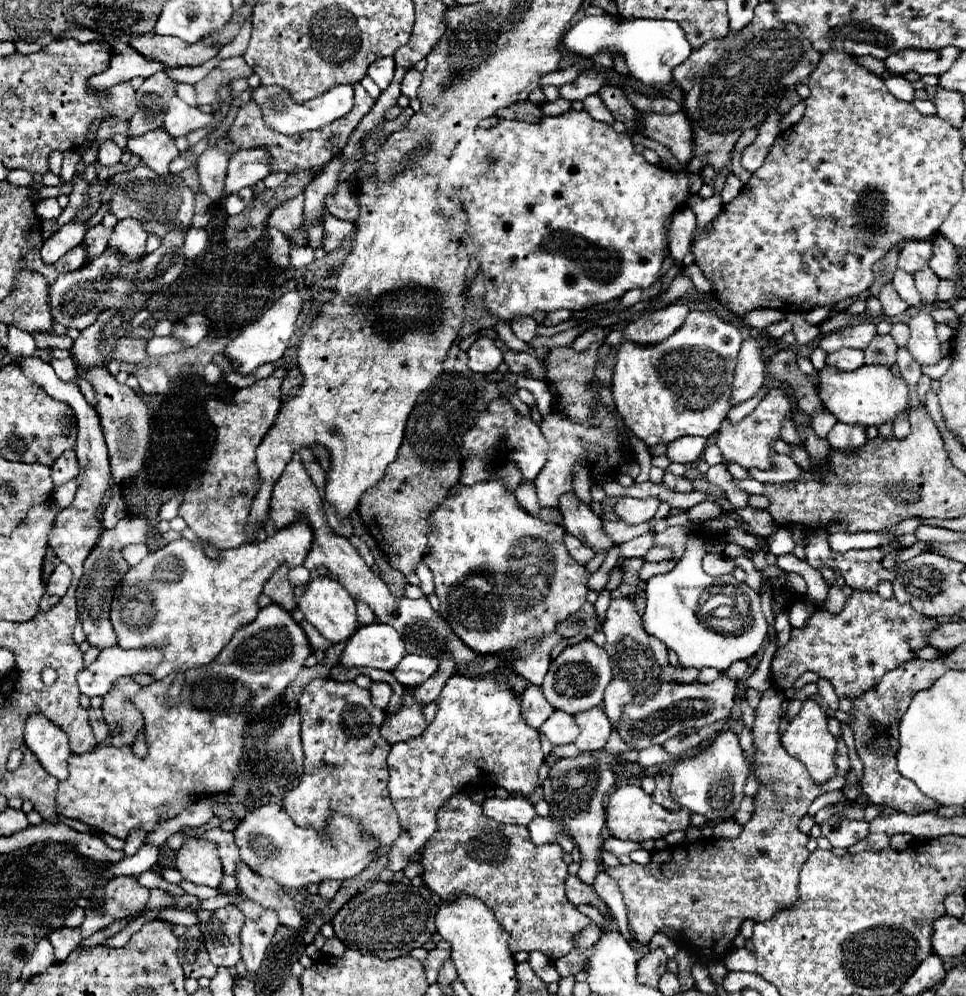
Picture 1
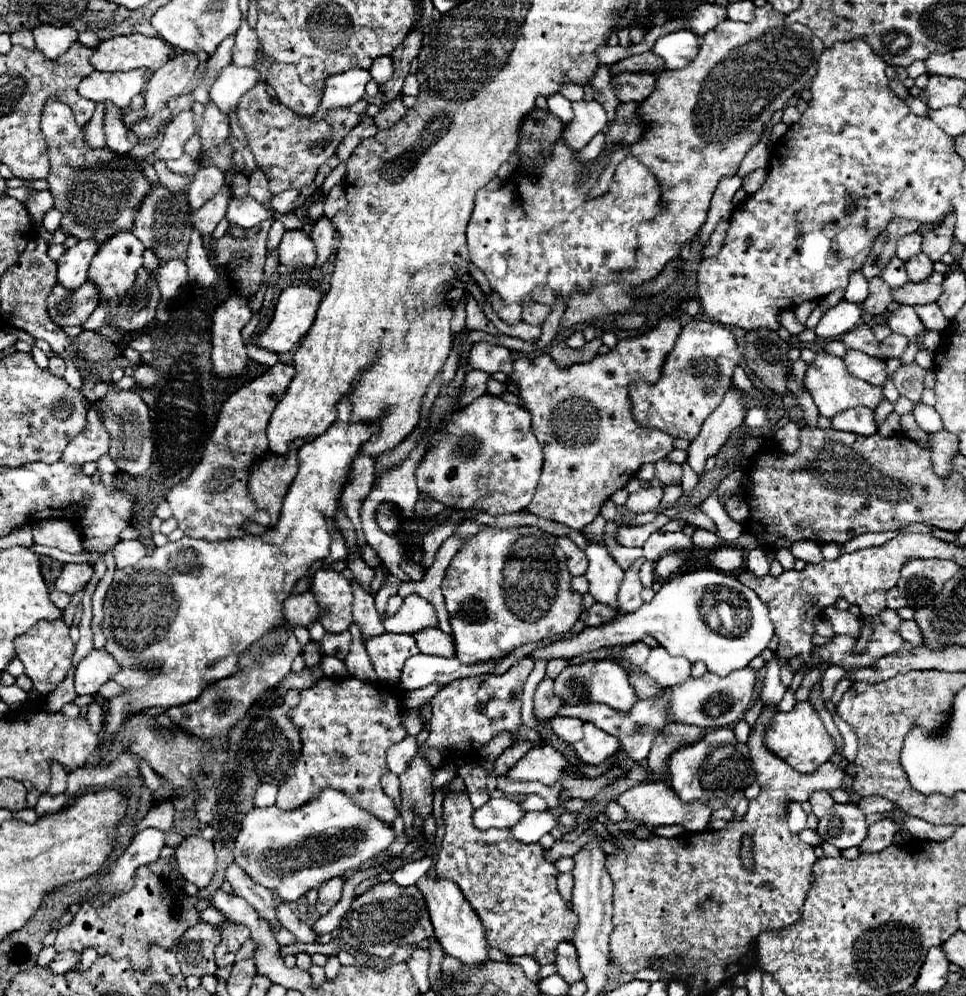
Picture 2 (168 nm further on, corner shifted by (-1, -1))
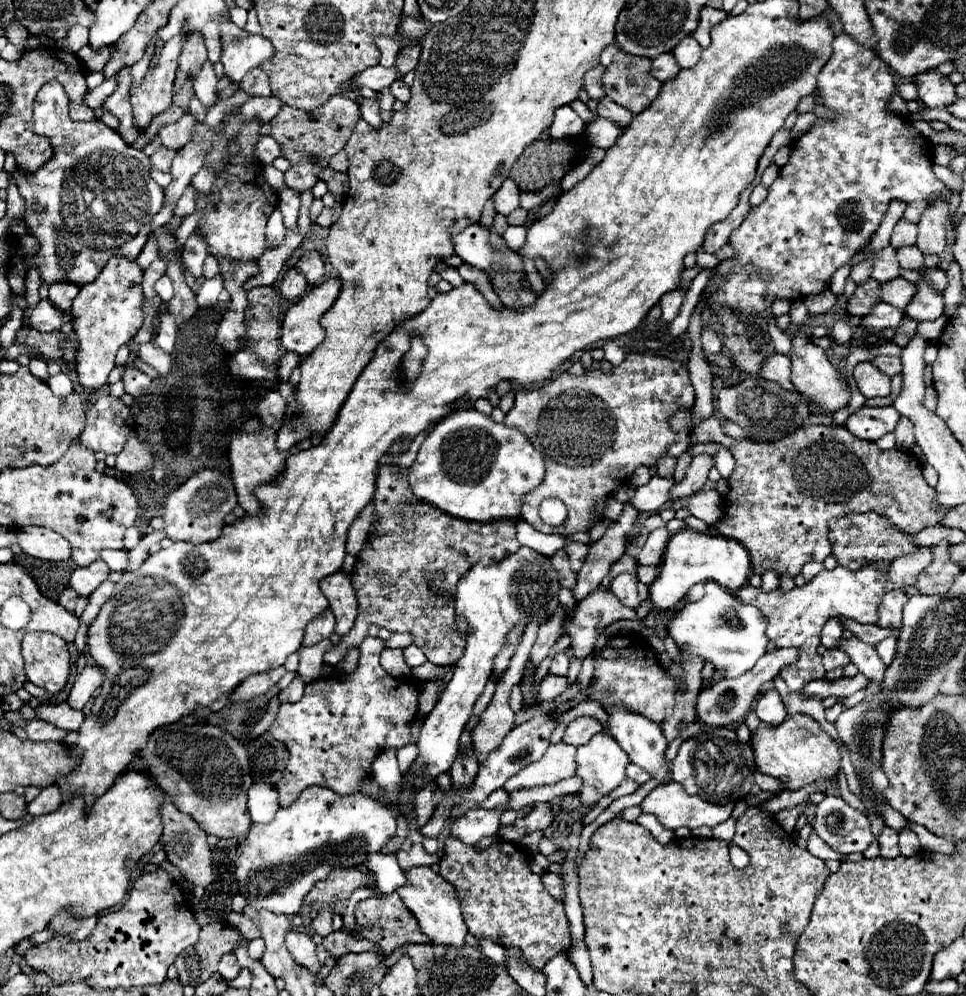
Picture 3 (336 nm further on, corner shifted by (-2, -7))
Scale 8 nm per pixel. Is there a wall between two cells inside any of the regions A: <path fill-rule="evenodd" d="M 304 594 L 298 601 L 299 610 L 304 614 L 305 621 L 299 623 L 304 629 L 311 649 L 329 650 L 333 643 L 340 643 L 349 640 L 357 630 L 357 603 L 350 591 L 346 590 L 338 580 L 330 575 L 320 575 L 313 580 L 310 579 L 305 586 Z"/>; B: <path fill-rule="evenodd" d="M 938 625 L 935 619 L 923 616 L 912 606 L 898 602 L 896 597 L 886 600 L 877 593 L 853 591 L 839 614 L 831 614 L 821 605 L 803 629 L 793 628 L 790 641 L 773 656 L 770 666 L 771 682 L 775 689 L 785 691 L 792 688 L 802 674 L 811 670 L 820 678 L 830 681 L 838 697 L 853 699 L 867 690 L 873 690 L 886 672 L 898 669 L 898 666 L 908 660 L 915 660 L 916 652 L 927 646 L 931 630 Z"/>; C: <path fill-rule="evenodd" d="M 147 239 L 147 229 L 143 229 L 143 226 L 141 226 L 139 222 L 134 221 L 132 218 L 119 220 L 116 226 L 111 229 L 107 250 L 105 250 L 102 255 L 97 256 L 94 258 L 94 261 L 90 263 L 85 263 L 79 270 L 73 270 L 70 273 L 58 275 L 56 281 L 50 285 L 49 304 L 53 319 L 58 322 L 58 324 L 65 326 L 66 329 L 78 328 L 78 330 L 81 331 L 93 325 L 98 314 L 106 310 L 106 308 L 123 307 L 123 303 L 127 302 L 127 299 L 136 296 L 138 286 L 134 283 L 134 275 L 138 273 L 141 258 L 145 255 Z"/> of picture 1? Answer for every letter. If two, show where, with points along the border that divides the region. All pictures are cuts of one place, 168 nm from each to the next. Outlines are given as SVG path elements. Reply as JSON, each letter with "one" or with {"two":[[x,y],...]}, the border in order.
{"A":{"two":[[305,621],[309,621],[332,643]]},"B":"one","C":{"two":[[107,249],[114,250],[125,260],[140,259]]}}

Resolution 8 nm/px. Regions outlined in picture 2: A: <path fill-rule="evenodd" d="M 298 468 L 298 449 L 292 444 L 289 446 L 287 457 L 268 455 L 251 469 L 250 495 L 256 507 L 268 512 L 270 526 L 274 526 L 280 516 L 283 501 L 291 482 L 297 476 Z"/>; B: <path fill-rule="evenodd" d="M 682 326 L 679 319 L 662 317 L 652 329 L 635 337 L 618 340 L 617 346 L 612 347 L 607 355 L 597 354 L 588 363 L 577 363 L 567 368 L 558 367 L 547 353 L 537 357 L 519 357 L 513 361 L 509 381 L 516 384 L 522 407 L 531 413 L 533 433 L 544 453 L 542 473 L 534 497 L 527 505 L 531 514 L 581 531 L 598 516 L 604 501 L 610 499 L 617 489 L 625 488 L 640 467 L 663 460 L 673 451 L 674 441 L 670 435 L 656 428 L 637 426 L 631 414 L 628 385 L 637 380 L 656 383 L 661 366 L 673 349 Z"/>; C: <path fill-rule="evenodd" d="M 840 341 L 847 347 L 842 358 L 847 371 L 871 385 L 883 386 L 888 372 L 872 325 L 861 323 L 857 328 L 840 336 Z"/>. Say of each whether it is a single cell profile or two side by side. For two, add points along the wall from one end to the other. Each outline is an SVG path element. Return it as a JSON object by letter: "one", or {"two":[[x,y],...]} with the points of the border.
{"A":"one","B":"one","C":{"two":[[847,349],[856,349],[883,360]]}}

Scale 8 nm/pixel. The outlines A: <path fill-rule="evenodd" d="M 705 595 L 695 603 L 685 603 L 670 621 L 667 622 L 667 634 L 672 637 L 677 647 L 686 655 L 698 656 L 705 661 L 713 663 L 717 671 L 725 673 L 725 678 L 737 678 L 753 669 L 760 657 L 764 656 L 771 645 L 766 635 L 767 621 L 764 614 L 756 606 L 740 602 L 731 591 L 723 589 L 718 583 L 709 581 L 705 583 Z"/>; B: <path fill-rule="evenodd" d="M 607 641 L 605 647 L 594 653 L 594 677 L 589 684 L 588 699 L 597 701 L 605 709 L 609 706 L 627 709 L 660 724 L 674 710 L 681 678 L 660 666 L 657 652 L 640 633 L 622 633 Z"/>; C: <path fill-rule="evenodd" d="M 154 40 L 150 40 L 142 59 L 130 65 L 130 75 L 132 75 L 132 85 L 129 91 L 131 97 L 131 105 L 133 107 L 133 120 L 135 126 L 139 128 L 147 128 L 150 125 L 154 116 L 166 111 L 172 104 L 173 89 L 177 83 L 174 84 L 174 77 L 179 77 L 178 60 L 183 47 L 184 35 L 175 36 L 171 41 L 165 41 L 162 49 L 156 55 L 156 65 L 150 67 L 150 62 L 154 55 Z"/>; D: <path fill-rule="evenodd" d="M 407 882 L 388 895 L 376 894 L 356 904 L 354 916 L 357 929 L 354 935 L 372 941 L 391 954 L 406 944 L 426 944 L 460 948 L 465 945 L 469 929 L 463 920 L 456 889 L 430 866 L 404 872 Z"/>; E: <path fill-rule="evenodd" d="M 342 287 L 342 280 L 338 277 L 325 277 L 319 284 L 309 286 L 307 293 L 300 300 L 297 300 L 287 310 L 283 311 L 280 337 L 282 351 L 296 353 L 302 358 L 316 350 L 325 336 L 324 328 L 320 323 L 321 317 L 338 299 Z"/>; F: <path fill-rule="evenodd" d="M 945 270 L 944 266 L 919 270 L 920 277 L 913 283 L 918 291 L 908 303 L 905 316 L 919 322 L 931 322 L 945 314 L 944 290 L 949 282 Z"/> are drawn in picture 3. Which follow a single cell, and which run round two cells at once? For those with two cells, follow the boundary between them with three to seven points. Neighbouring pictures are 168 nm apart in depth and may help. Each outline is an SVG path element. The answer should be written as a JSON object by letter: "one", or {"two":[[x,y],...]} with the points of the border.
{"A":"one","B":"one","C":{"two":[[149,66],[141,81],[131,88]]},"D":{"two":[[397,892],[403,904],[413,914],[419,928],[431,942]]},"E":"one","F":"one"}

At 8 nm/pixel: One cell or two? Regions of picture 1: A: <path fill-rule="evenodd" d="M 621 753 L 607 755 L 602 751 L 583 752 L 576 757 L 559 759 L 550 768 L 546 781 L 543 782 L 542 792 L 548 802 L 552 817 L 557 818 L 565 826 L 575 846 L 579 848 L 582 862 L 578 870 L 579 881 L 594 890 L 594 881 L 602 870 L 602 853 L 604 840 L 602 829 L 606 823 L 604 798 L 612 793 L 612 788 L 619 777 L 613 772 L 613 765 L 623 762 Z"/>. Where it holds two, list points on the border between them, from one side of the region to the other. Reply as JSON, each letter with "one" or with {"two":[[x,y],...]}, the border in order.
{"A":"one"}

